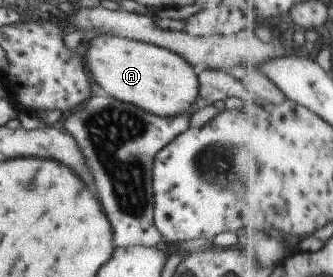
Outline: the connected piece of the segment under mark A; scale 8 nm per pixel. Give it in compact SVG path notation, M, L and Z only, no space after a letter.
M96 34L87 41L83 64L107 96L151 113L153 117L177 117L197 101L199 83L192 66L177 53L151 43Z

